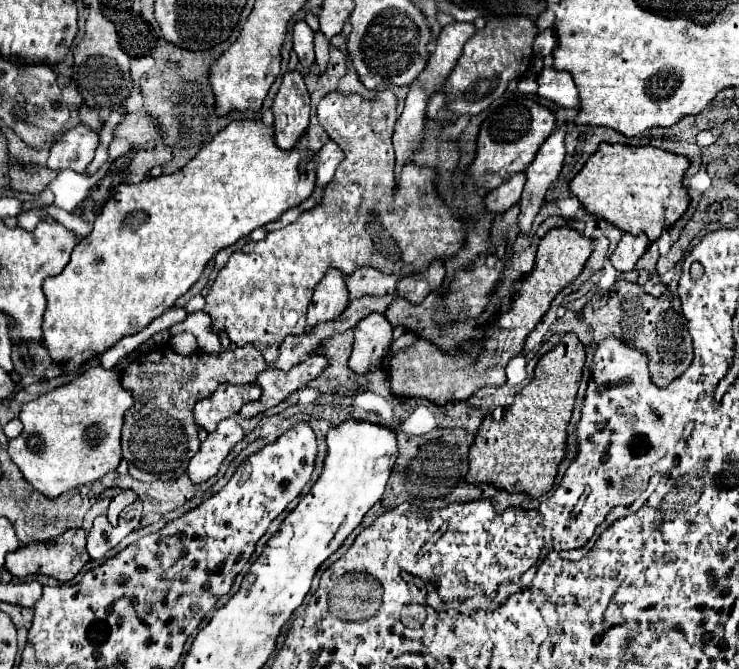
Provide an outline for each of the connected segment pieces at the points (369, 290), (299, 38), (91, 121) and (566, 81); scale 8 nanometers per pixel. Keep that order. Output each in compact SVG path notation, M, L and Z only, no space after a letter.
M360 267L348 277L350 299L358 299L364 295L386 295L392 293L402 275L384 275L374 267Z
M296 21L292 37L294 37L294 51L298 53L300 65L304 67L302 73L306 73L308 67L314 63L314 31L306 21Z
M82 103L82 121L92 129L92 131L98 131L98 127L100 127L100 115L98 115L98 111L94 109L90 109L90 107L86 107L84 103Z
M552 67L542 69L538 75L538 97L556 103L562 109L578 107L578 89L572 75L566 71L556 71Z

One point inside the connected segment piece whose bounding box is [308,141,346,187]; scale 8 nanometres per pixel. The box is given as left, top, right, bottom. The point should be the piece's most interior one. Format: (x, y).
(329, 157)

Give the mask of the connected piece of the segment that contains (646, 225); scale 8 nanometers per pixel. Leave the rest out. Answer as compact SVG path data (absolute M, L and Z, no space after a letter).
M600 143L596 153L590 155L568 187L586 213L598 215L632 235L642 231L650 241L656 241L660 233L666 227L672 227L672 223L680 219L688 207L688 193L682 185L686 169L686 157L658 147Z

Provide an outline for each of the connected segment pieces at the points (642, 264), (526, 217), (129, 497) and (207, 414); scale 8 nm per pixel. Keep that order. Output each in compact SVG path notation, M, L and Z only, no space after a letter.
M652 243L648 247L648 251L640 257L638 261L638 285L644 289L644 293L658 297L662 295L662 291L666 289L666 285L660 281L658 271L656 271L656 261L658 261L660 253L658 253L658 245Z
M560 127L552 131L552 135L542 143L536 159L526 169L526 185L520 199L520 215L518 215L518 227L520 233L530 233L530 225L538 213L538 209L544 203L544 195L550 187L550 183L558 177L562 163L564 163L564 133L566 129Z
M122 491L120 495L116 495L116 497L110 501L110 507L108 507L108 519L110 519L112 523L116 523L118 513L120 513L124 507L128 507L130 503L134 503L136 499L138 499L138 495L136 495L134 491Z
M256 383L246 385L220 385L208 399L202 399L194 407L194 419L200 427L204 427L208 433L228 417L234 417L240 413L240 407L248 401L260 399L262 389Z

